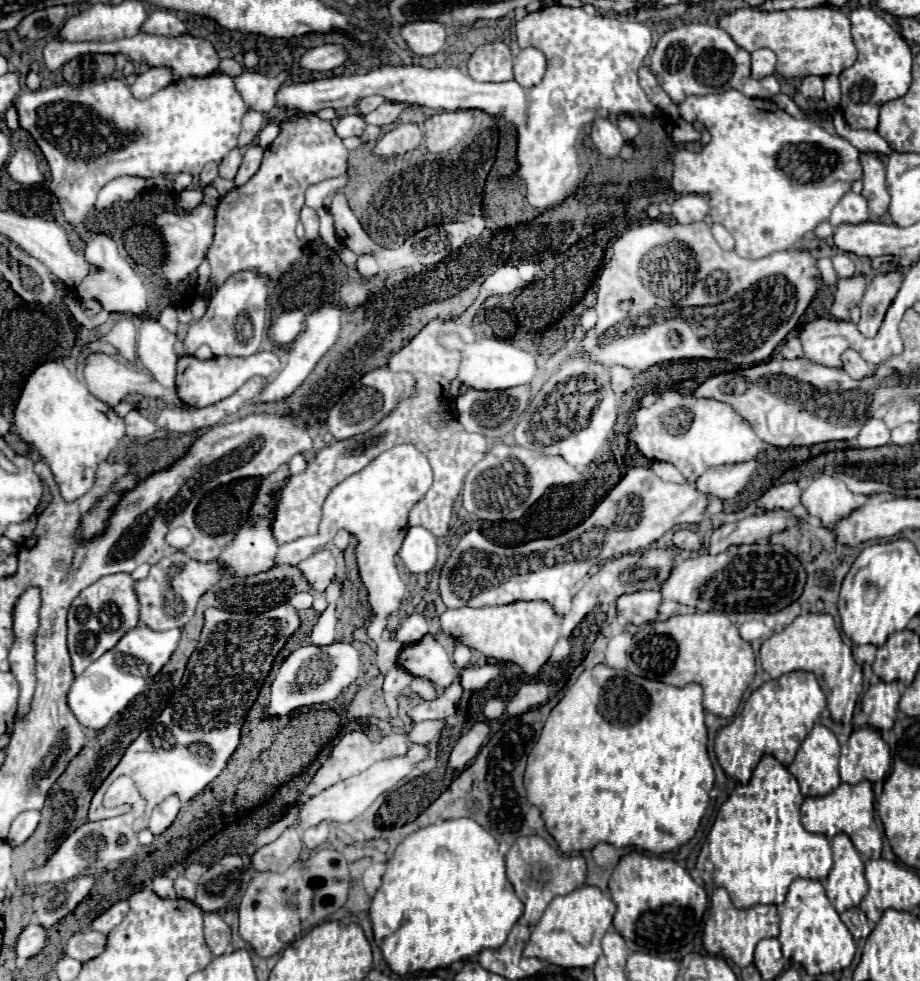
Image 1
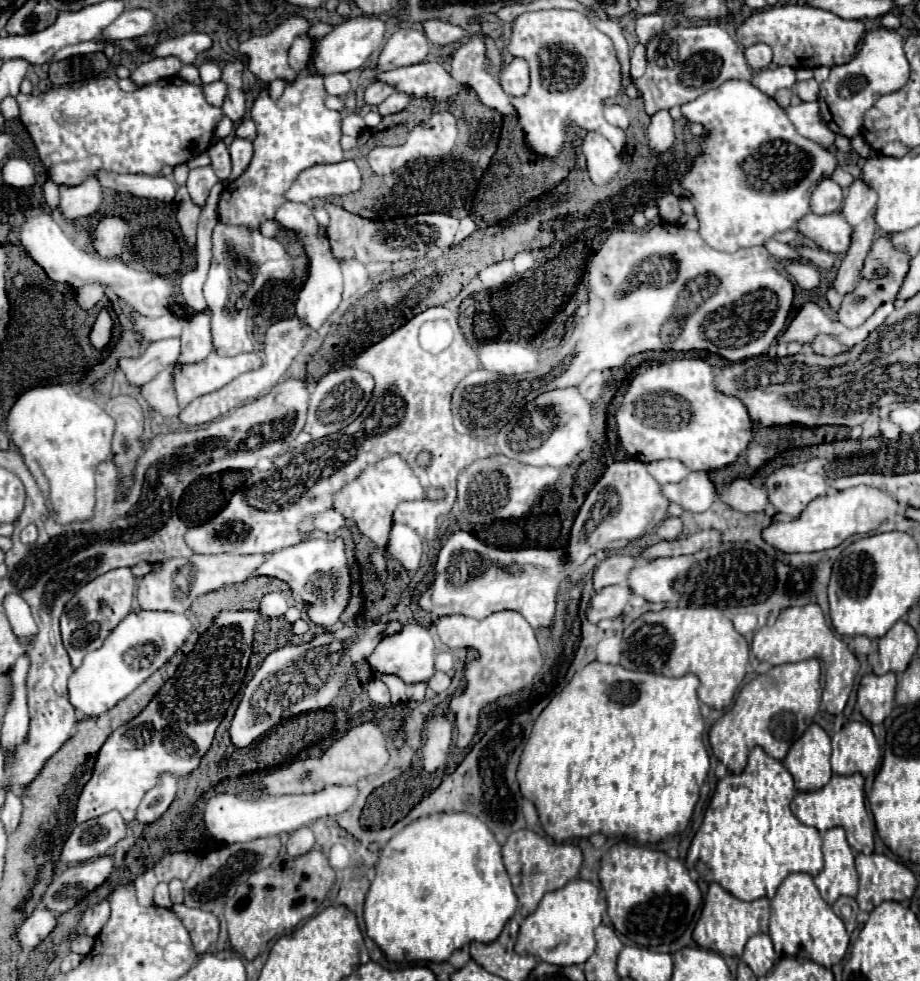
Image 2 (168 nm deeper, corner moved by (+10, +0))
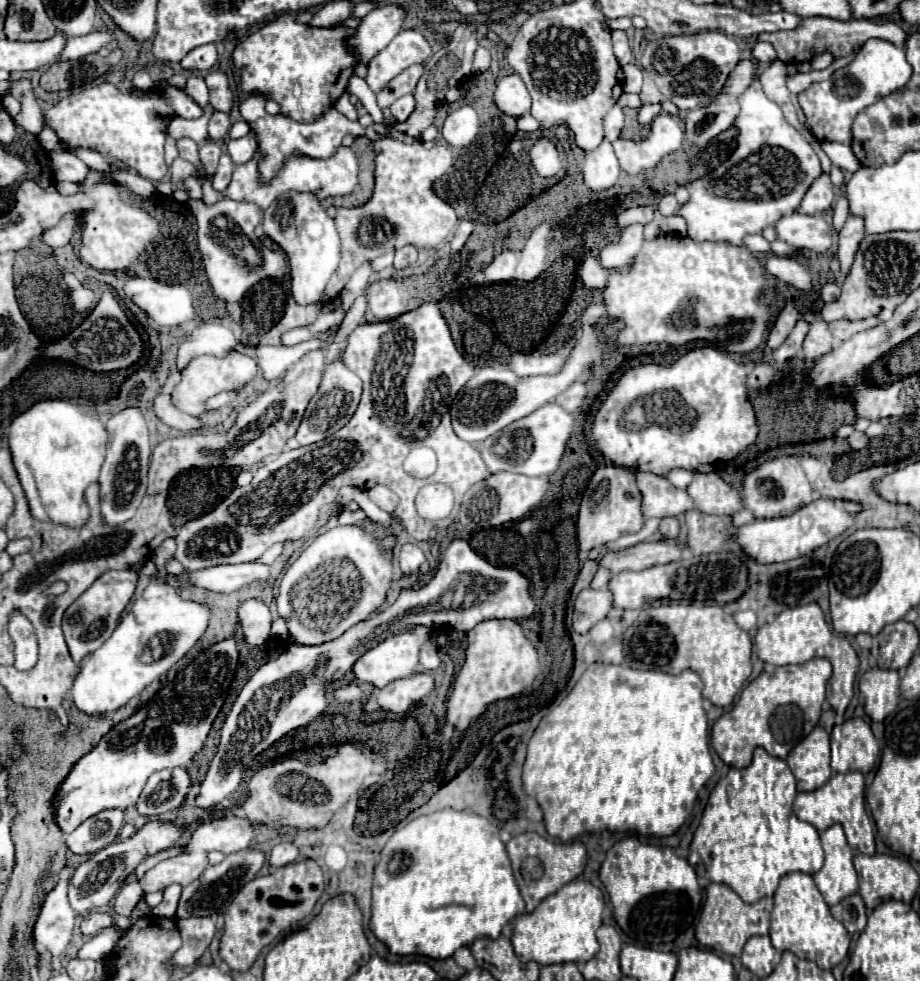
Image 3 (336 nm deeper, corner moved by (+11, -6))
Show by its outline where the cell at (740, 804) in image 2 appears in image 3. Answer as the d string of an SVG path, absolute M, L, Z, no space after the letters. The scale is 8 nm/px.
M756 748L750 766L736 770L732 768L712 790L708 804L704 808L698 830L690 844L688 862L696 866L696 872L712 882L728 884L744 902L756 902L764 896L772 896L778 880L788 872L816 874L824 864L824 850L820 846L820 836L814 826L800 822L792 812L792 802L796 798L796 778L782 758L766 754L766 750Z

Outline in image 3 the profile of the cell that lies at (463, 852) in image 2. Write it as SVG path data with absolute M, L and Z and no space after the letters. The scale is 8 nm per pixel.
M444 808L410 820L406 826L396 828L396 834L386 842L380 854L372 886L370 928L392 954L448 958L476 938L498 938L504 924L524 913L525 902L512 876L512 864L506 846L500 840L500 830L474 812Z

